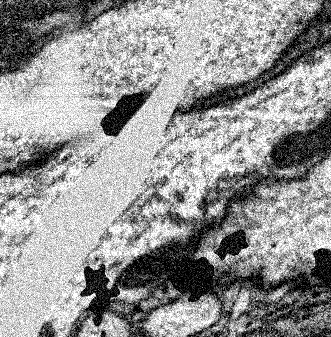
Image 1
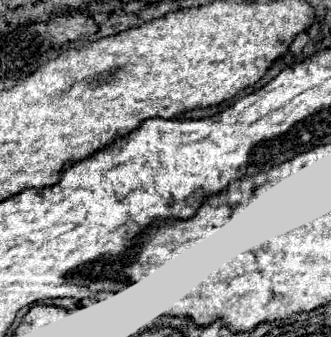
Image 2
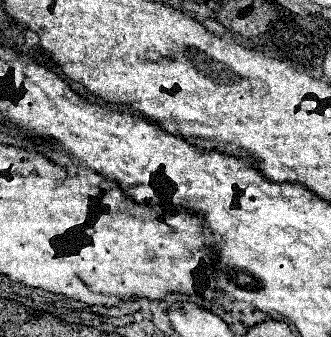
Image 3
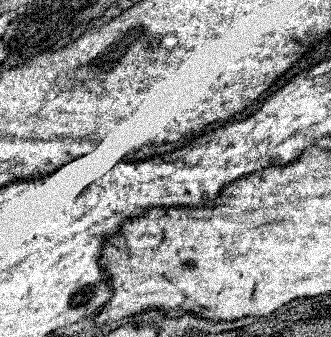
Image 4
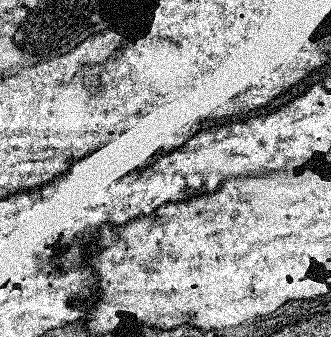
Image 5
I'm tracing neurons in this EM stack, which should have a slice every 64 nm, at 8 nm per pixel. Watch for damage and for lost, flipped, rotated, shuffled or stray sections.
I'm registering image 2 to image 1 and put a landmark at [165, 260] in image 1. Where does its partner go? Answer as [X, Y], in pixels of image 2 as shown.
[124, 258]

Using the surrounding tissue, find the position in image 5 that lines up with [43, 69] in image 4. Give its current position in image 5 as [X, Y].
[44, 72]

